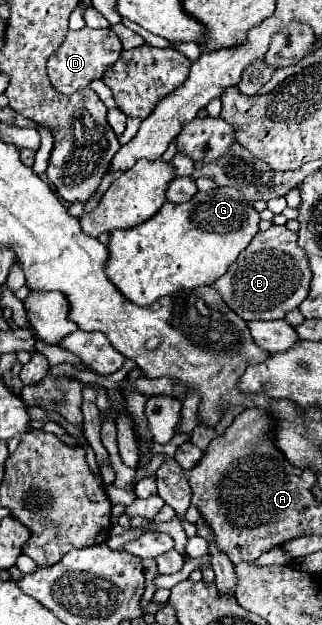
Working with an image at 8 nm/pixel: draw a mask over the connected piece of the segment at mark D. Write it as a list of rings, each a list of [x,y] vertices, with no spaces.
[[[80,29],[80,31],[70,31],[66,35],[66,41],[62,43],[62,47],[52,55],[52,59],[48,63],[50,81],[64,95],[74,93],[78,89],[84,89],[88,85],[88,81],[92,81],[96,77],[102,77],[102,73],[106,71],[106,67],[110,67],[110,65],[116,63],[120,51],[122,51],[120,39],[110,29]]]

